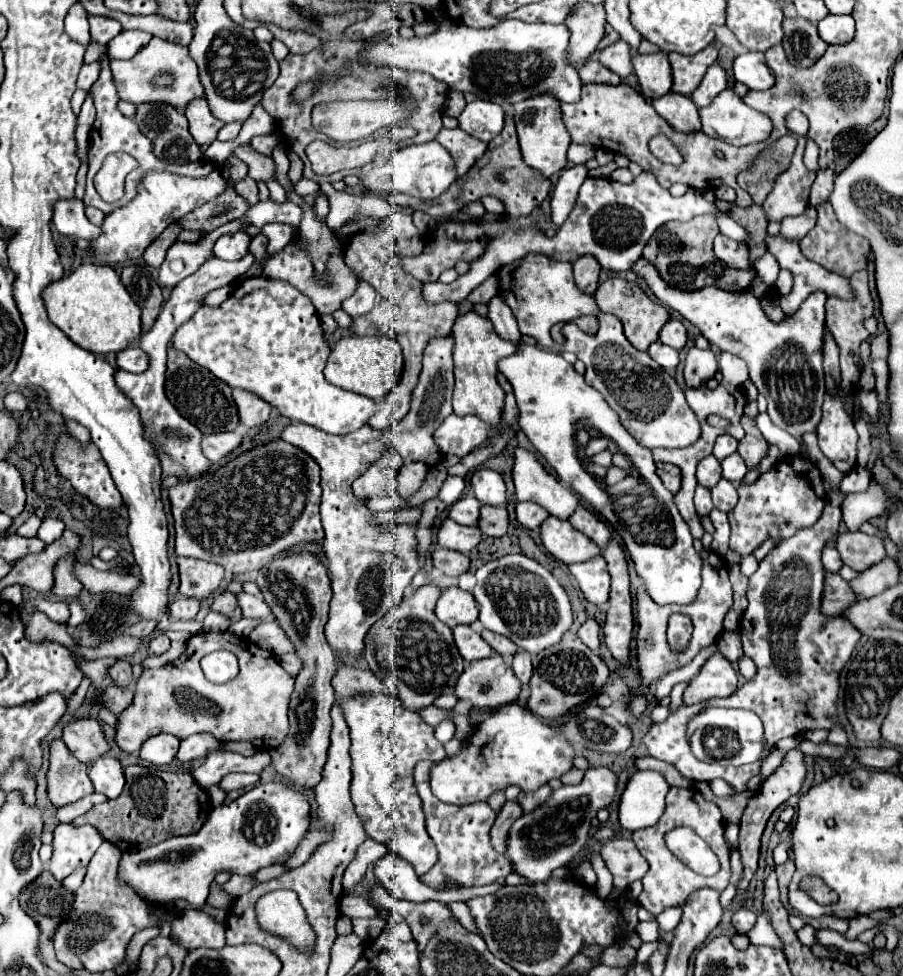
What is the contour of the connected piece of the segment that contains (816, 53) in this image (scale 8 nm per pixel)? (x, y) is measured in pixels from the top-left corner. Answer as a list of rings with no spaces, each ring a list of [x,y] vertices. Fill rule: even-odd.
[[[784,19],[784,51],[792,65],[808,67],[816,63],[824,51],[826,43],[816,31],[816,23],[806,19]]]

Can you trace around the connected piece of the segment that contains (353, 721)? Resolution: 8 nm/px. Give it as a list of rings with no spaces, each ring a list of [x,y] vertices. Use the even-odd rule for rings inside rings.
[[[382,693],[380,695],[360,695],[360,697],[354,697],[350,701],[344,701],[342,709],[344,709],[344,717],[348,721],[350,737],[352,737],[352,747],[350,747],[352,785],[350,785],[350,793],[352,793],[354,809],[364,823],[366,835],[378,843],[384,843],[390,853],[404,857],[414,867],[416,875],[422,877],[432,869],[438,853],[436,853],[434,841],[428,837],[426,827],[424,827],[422,801],[416,793],[412,773],[414,773],[414,765],[420,759],[444,759],[446,751],[444,751],[442,743],[436,741],[434,727],[424,723],[418,713],[404,709],[400,699],[394,699],[394,697],[388,697]]]

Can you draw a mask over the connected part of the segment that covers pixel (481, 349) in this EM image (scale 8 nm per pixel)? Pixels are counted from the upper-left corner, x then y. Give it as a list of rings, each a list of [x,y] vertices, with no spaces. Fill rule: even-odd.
[[[470,311],[456,319],[452,337],[456,341],[454,347],[454,373],[456,373],[456,387],[454,387],[454,413],[456,415],[476,415],[484,419],[490,427],[496,427],[502,417],[504,409],[504,389],[496,381],[498,361],[510,357],[516,347],[510,341],[504,341],[494,331],[492,321],[480,317],[478,313]]]

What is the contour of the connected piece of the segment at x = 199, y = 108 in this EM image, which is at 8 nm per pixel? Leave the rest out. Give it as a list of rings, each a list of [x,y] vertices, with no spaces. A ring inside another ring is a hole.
[[[196,99],[186,105],[186,119],[190,123],[190,133],[198,145],[216,141],[216,133],[224,127],[224,123],[220,123],[210,113],[208,103],[204,99]]]

